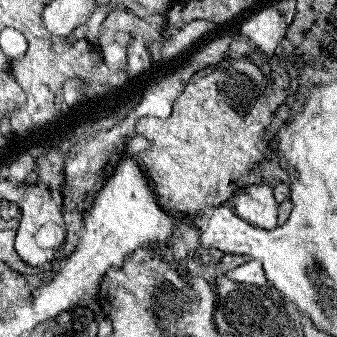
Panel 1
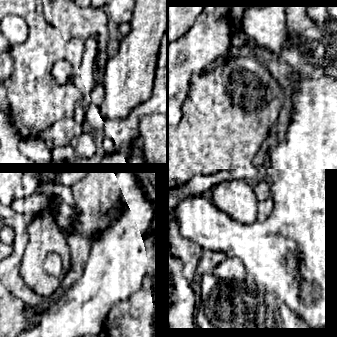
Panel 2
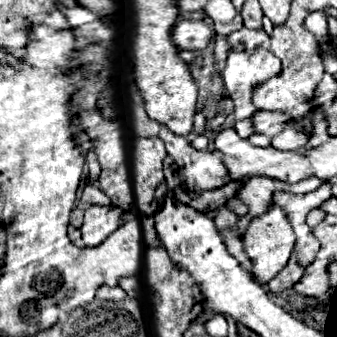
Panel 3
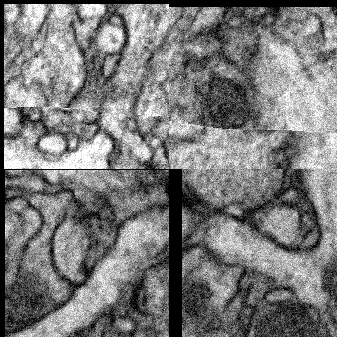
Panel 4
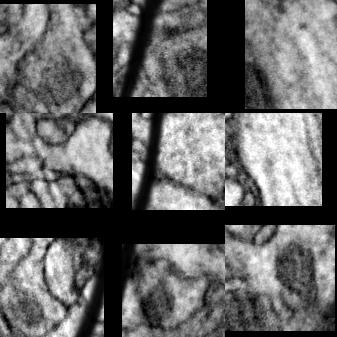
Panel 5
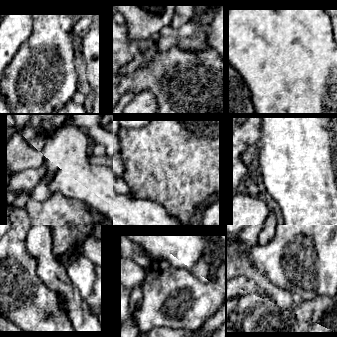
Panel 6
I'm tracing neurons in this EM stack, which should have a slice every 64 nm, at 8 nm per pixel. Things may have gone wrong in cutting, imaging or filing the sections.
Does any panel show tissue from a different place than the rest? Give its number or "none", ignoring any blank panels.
none

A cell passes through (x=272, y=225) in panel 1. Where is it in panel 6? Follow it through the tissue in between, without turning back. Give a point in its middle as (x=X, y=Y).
(x=242, y=216)

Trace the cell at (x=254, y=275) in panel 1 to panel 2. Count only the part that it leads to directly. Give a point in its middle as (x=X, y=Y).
(x=230, y=269)

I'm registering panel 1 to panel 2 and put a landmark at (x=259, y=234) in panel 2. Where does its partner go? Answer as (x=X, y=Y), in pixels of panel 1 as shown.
(x=278, y=238)

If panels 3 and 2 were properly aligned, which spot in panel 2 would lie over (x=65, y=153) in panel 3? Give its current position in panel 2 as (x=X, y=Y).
(x=286, y=145)

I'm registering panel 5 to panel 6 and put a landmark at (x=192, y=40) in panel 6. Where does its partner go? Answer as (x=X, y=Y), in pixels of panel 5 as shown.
(x=166, y=19)

